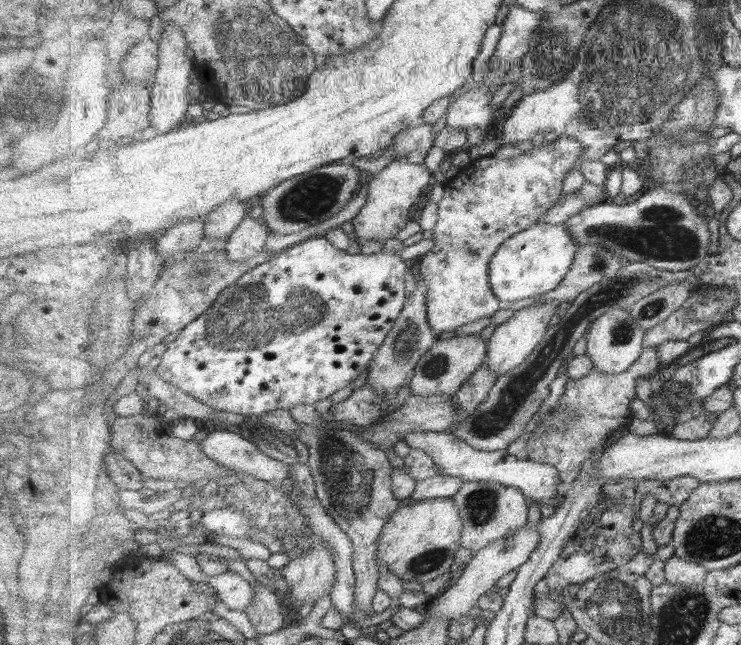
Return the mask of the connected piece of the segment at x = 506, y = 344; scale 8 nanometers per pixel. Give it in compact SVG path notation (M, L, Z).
M558 302L538 304L526 307L516 312L516 314L504 324L494 330L488 339L488 358L486 363L493 371L497 371L497 378L501 375L509 374L509 371L522 366L529 356L538 348L538 345L545 339L545 335L550 328L551 318L558 314L562 305Z

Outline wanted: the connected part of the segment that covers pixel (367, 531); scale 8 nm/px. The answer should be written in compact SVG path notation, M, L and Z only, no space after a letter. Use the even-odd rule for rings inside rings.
M335 404L327 412L319 412L324 428L300 424L296 434L309 450L307 463L314 473L317 498L354 544L354 570L357 576L357 612L354 618L363 621L374 613L373 597L379 591L380 564L377 548L381 532L391 520L391 515L404 502L395 497L392 482L394 468L385 450L363 439L360 432L348 430L349 425L337 423L334 419L334 406Z

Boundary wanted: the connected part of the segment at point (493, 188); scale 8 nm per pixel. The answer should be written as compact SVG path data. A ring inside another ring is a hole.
M558 135L551 142L543 142L541 147L523 151L510 160L485 155L469 162L447 180L445 195L439 201L439 221L432 232L434 246L431 251L416 259L416 269L428 287L427 317L433 331L441 338L452 336L455 329L485 317L495 315L504 303L495 295L490 282L490 264L502 244L512 236L523 232L543 221L547 214L563 196L565 178L580 166L579 158L585 152L585 145L575 137Z

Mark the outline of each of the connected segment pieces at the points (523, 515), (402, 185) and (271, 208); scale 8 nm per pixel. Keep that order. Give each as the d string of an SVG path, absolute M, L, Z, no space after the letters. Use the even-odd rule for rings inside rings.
M471 481L464 483L463 488L452 497L455 499L463 519L461 546L473 553L499 540L505 534L527 524L530 499L525 496L521 489L493 481Z
M407 159L393 160L374 177L370 178L367 187L366 202L352 219L355 238L385 242L387 238L395 238L395 234L411 220L413 206L418 204L419 196L429 190L437 179L437 173L432 173L427 166L408 162Z
M351 161L337 162L317 167L304 175L293 178L273 187L262 196L263 219L274 232L295 234L315 223L323 222L337 212L353 198L365 179L365 172L352 166Z

